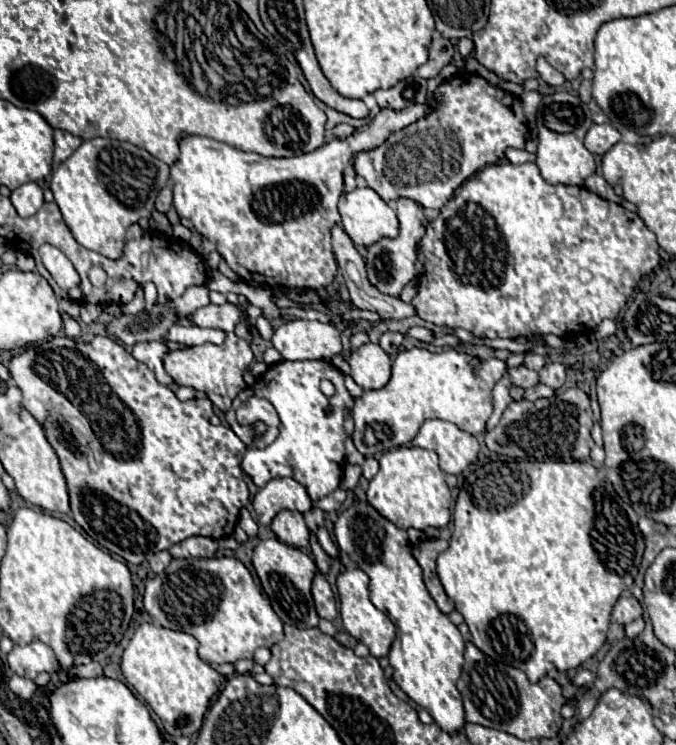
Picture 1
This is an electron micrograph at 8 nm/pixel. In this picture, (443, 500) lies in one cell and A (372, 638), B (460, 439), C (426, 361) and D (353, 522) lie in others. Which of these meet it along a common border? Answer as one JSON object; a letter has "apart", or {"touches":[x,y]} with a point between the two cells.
{"A":"apart","B":{"touches":[436,455]},"C":{"touches":[392,448]},"D":{"touches":[383,515]}}

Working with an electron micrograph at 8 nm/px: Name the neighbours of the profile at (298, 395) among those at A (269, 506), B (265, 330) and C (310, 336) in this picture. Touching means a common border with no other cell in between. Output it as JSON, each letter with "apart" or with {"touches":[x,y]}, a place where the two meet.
{"A":{"touches":[296,481]},"B":"apart","C":{"touches":[307,359]}}

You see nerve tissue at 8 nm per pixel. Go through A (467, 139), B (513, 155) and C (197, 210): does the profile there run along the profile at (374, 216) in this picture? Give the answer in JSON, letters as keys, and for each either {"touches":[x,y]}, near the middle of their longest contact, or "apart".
{"A":{"touches":[377,193]},"B":"apart","C":{"touches":[337,208]}}

